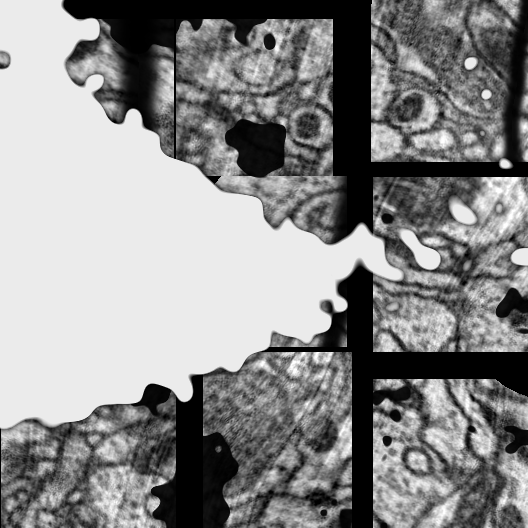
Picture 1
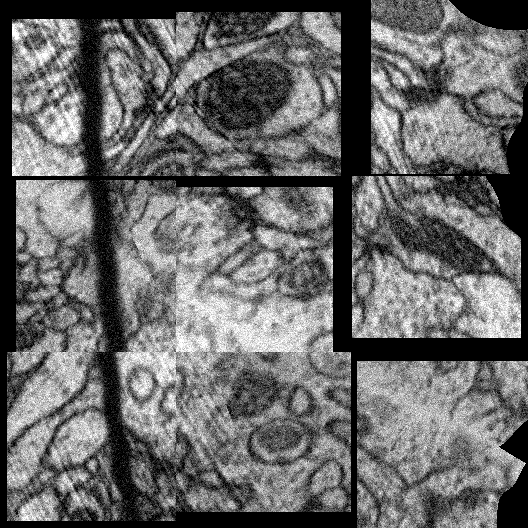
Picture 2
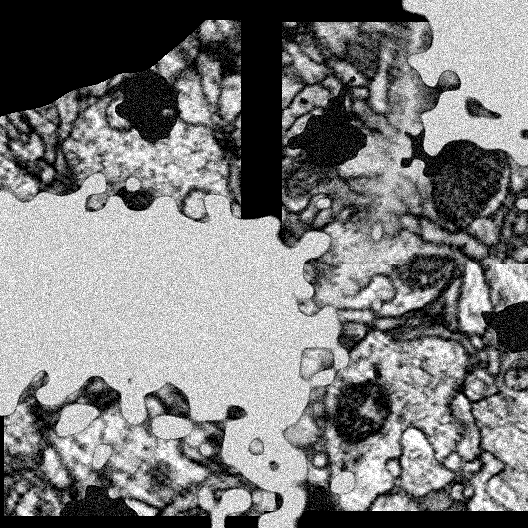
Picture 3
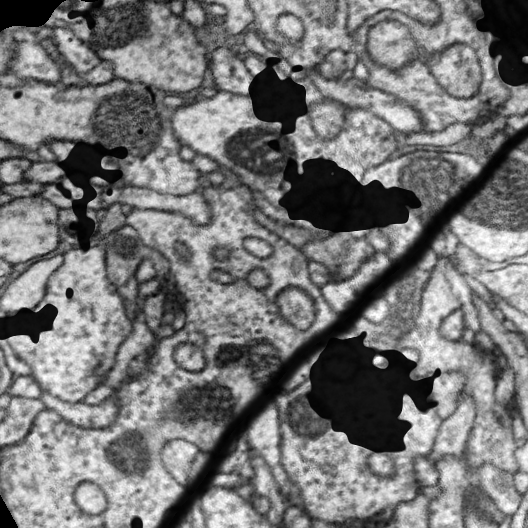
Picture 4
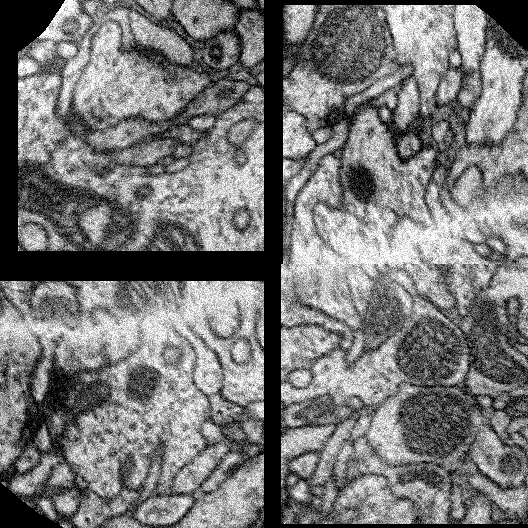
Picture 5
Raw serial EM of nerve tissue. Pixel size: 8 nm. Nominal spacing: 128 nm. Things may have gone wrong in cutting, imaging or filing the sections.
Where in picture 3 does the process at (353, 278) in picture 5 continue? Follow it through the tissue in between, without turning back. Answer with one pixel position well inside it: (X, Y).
(380, 289)

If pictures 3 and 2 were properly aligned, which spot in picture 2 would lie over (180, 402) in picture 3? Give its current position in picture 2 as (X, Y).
(153, 508)

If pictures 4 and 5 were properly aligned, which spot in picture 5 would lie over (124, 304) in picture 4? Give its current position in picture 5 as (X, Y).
(170, 115)

